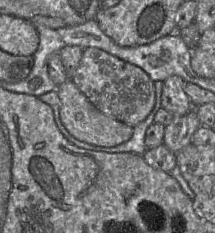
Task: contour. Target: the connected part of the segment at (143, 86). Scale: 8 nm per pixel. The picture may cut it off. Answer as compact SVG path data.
M96 47L83 50L80 64L70 80L99 111L133 128L147 118L155 105L154 81L144 70Z

